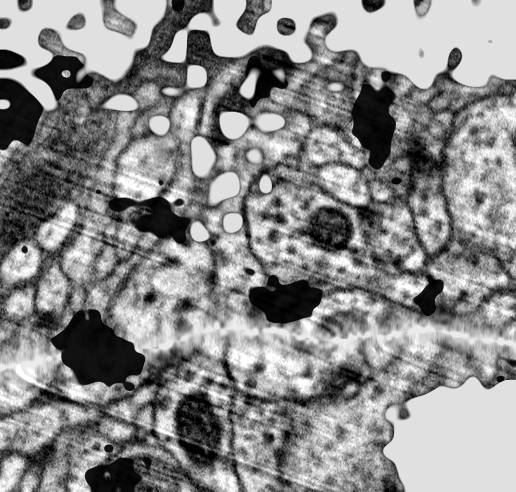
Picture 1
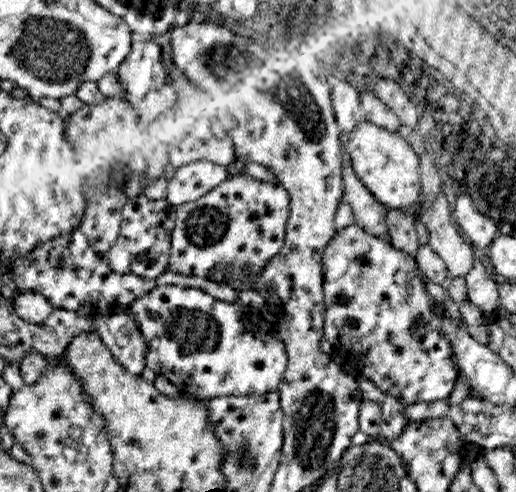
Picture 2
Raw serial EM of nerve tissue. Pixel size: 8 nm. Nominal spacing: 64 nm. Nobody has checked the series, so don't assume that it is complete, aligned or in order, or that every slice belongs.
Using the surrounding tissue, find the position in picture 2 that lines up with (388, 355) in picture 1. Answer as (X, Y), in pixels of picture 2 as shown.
(125, 353)

